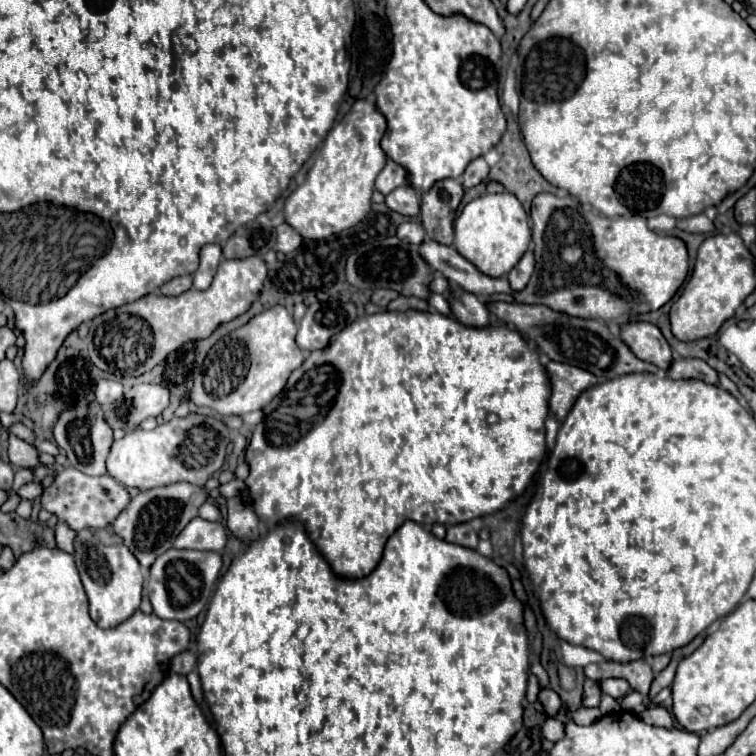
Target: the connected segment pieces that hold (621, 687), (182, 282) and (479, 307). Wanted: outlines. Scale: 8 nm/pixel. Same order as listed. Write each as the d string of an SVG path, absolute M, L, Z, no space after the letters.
M611 677L607 681L601 681L601 689L603 689L603 693L607 693L607 695L611 695L615 699L621 699L631 691L629 683L625 679L621 679L621 677Z
M181 275L181 277L175 277L167 283L161 285L161 293L163 295L169 295L169 297L177 297L181 293L185 293L187 289L191 289L191 275Z
M457 287L457 289L451 289L451 293L445 295L445 299L449 301L453 317L459 319L463 325L485 327L489 323L487 305L481 299L477 299L477 295Z

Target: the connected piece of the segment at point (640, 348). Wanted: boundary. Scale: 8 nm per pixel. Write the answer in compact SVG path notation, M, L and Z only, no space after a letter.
M635 321L619 327L621 341L643 361L657 365L659 369L669 369L671 347L653 323Z

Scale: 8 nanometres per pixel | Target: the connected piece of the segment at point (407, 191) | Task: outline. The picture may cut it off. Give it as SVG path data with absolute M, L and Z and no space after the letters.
M409 185L393 189L389 195L385 195L385 205L391 211L401 213L405 217L417 217L419 215L419 195Z

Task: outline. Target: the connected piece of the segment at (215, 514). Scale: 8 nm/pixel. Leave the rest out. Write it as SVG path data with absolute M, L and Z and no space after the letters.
M210 502L204 503L199 508L198 515L201 518L211 522L220 522L222 518L219 507L216 504Z

